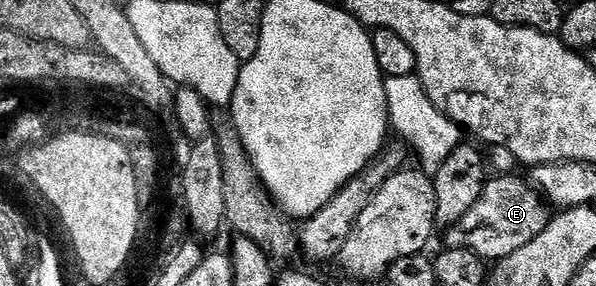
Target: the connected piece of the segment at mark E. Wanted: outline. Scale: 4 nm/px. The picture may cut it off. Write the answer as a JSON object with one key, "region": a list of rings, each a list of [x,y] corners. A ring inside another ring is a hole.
{"region":[[[495,177],[486,182],[480,197],[457,224],[448,228],[446,244],[453,249],[468,249],[482,257],[484,262],[498,263],[503,258],[521,251],[525,243],[537,239],[545,231],[549,220],[549,209],[542,197],[519,177]]]}

